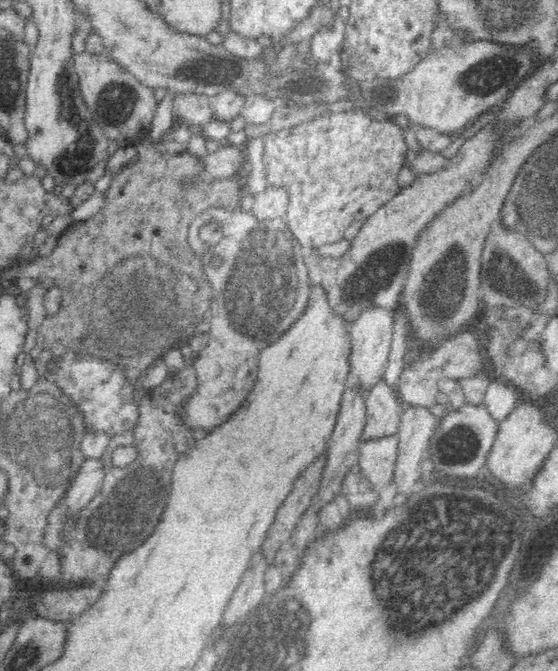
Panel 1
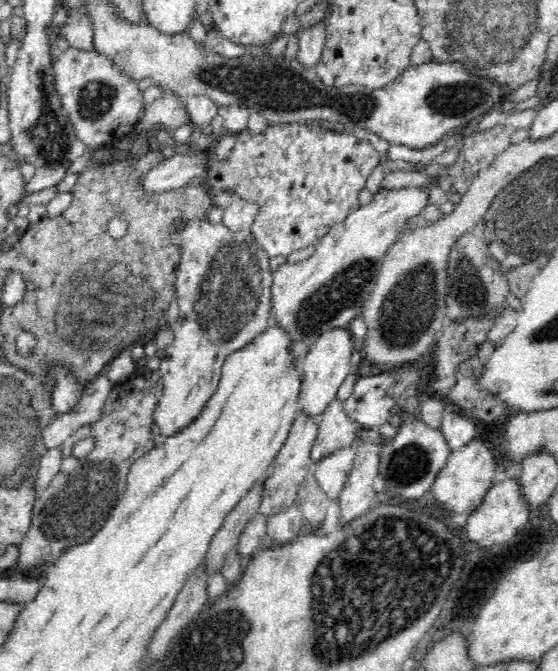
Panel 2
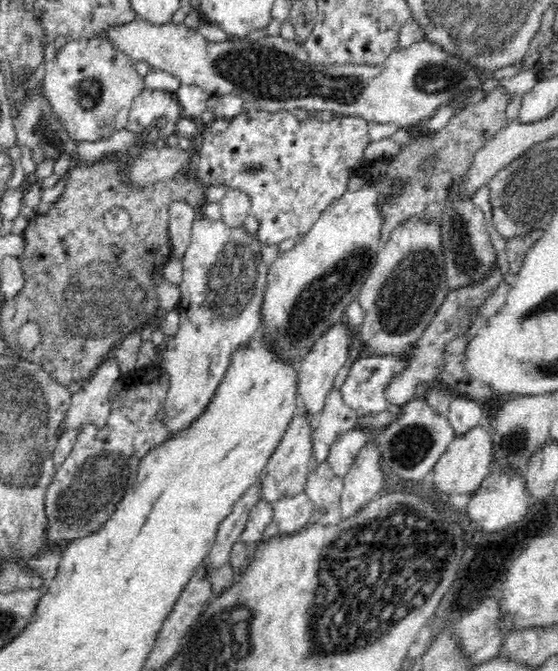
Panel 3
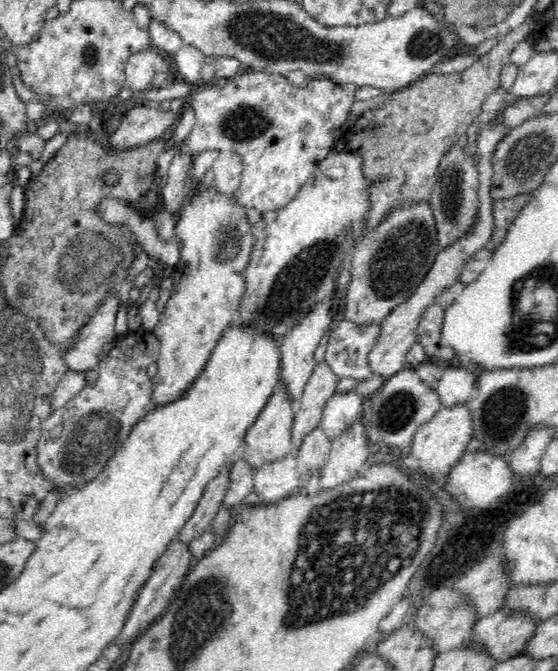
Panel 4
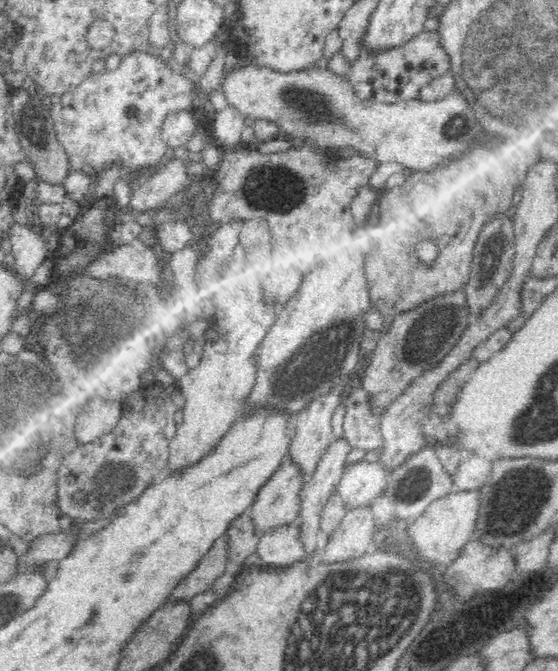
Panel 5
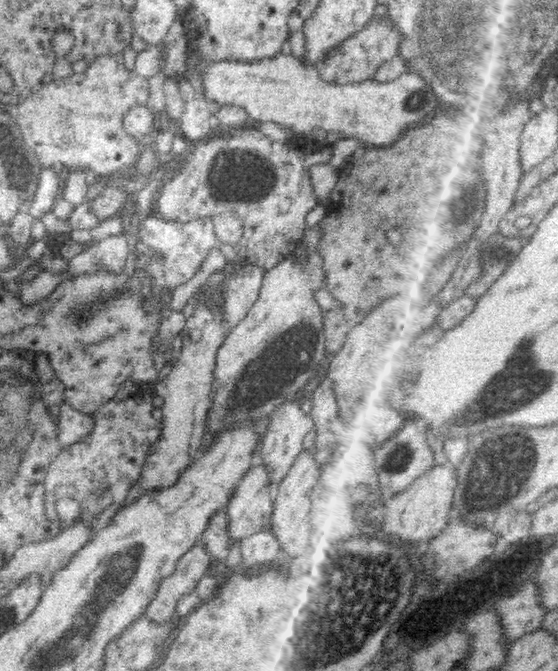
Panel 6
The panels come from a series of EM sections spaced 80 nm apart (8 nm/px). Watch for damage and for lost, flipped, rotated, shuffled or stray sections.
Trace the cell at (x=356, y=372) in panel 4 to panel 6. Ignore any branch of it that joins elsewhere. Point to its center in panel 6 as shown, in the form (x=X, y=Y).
(x=329, y=428)

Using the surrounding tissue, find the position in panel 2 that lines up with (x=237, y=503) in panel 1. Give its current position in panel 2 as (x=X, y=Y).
(x=190, y=507)

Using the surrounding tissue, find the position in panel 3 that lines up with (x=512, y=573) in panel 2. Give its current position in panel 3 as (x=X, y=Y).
(x=524, y=550)

